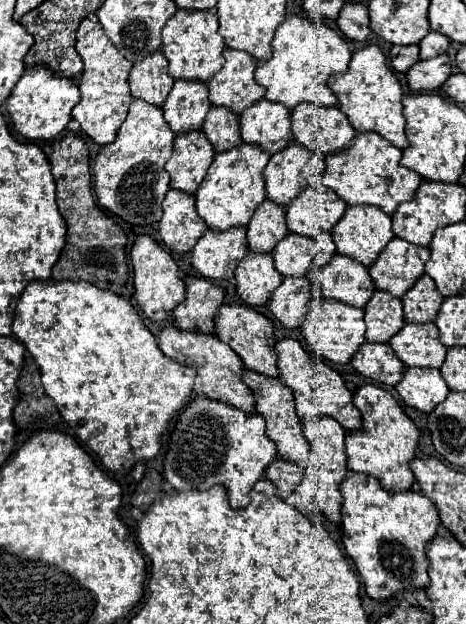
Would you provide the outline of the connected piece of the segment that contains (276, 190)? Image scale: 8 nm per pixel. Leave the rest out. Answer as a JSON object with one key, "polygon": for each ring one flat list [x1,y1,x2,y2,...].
{"polygon":[[296,141,274,153,264,169,268,199,276,201,278,205,288,205,290,199,294,199,302,191,312,175,308,161,310,151]]}

